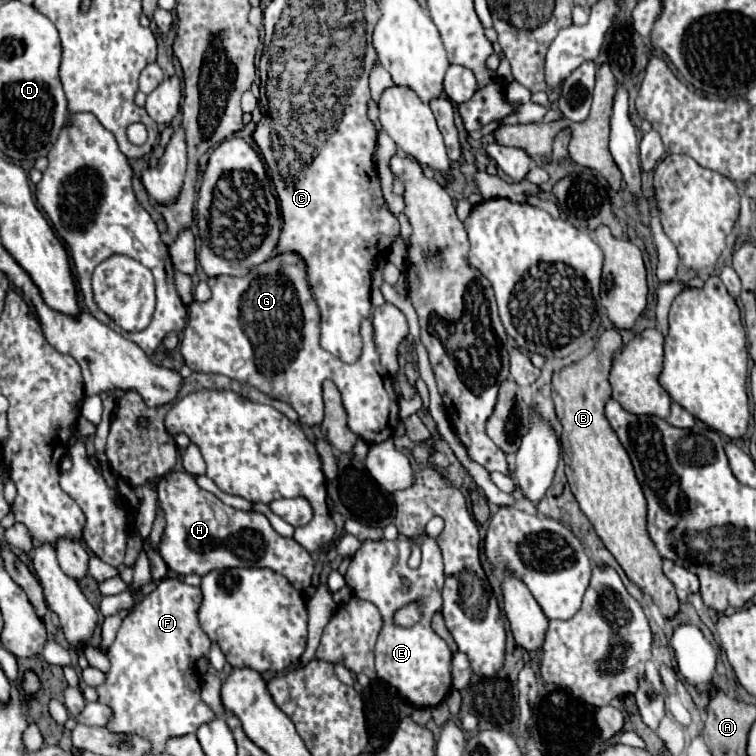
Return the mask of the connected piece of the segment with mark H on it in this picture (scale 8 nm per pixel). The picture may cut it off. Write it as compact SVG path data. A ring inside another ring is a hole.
M173 471L170 479L157 486L158 505L164 511L166 527L160 541L160 555L178 575L206 575L212 569L228 567L268 567L288 579L296 591L304 591L312 583L314 559L296 543L278 535L264 513L240 511L224 505L216 495L200 489L194 475Z

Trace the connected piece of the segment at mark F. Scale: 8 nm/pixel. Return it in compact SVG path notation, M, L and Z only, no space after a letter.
M166 577L158 581L156 589L138 601L128 617L122 621L114 643L106 649L106 657L110 661L110 671L106 673L106 681L96 687L98 701L112 709L112 717L106 723L112 733L138 735L148 739L152 745L152 753L162 753L168 737L180 737L188 733L196 733L200 725L216 719L216 713L202 701L200 697L200 675L196 671L196 661L210 651L210 639L198 625L196 611L200 607L200 589L190 587L176 577Z

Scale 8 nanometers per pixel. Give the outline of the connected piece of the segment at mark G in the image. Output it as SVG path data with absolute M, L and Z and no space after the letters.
M276 251L272 259L264 261L262 265L254 267L250 273L242 277L234 275L220 275L220 277L210 277L208 287L212 291L210 301L198 303L194 301L188 307L188 325L182 331L182 343L180 351L186 361L186 365L192 371L200 373L220 373L228 375L230 379L250 383L252 387L264 391L272 399L280 399L288 403L296 413L300 423L304 425L320 425L322 415L324 415L324 405L322 405L322 381L330 379L336 383L340 395L342 395L342 405L348 415L348 429L358 435L362 441L368 445L382 443L384 439L392 437L400 423L398 415L398 395L394 393L392 381L388 381L386 375L386 385L380 375L380 365L378 365L378 355L374 349L372 341L372 323L370 319L362 321L362 341L364 349L362 355L356 363L348 365L334 357L332 353L324 351L320 347L320 311L316 305L316 299L312 295L310 283L308 283L308 267L306 261L290 251L290 253L280 253Z

